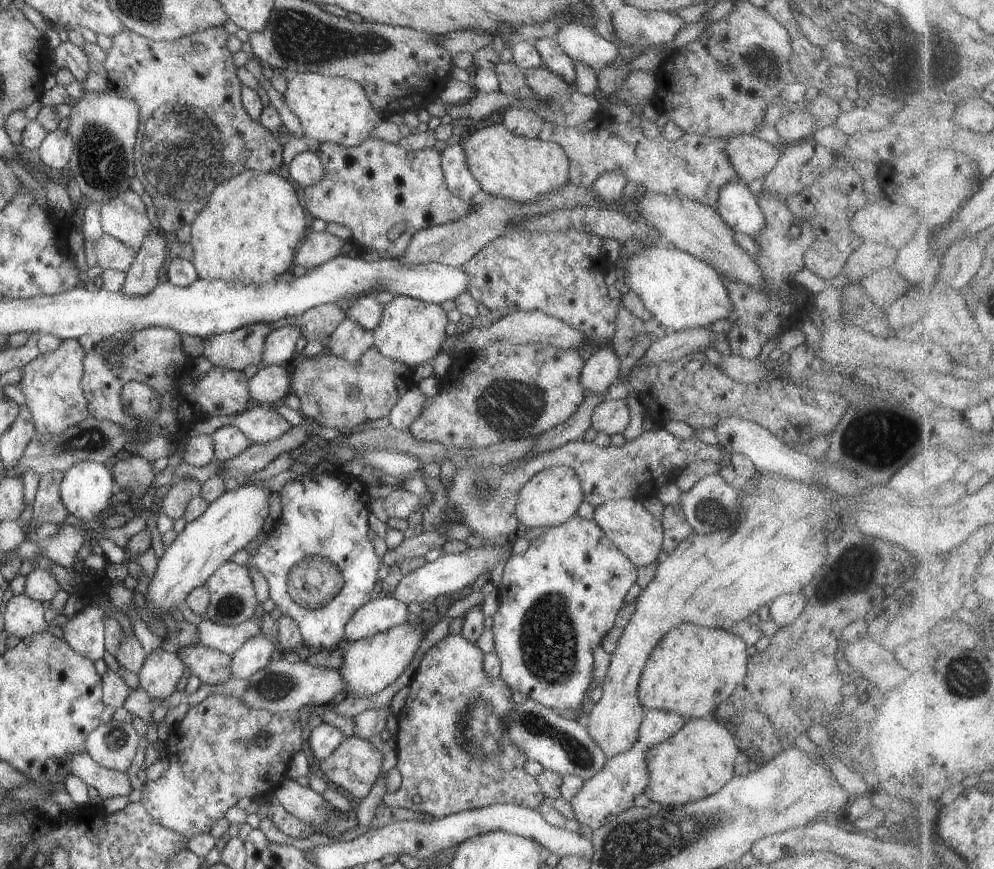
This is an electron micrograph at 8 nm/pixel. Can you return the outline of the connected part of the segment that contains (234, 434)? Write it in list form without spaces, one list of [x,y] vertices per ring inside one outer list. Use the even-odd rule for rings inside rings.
[[[223,425],[210,434],[214,446],[214,458],[220,463],[237,456],[250,445],[250,440],[233,425]]]

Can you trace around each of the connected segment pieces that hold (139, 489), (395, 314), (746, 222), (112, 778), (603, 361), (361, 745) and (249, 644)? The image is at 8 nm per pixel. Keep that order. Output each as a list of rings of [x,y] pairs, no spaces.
[[[121,454],[118,456],[118,461],[113,463],[110,468],[110,473],[113,477],[116,490],[127,489],[130,492],[130,500],[127,502],[129,505],[133,504],[145,491],[149,488],[154,480],[153,467],[149,461],[146,461],[139,455]]]
[[[403,295],[394,296],[382,306],[378,323],[372,331],[373,344],[381,356],[399,361],[414,369],[443,348],[446,312],[435,303],[426,303]]]
[[[739,178],[726,182],[718,190],[714,209],[729,228],[750,238],[764,225],[764,216],[756,203],[756,196]]]
[[[85,751],[68,758],[70,774],[98,792],[99,803],[111,797],[127,796],[131,791],[126,773],[100,767]]]
[[[601,346],[593,350],[589,358],[584,361],[579,375],[585,395],[605,394],[608,386],[617,382],[619,368],[619,358],[611,346]]]
[[[353,736],[344,737],[329,756],[318,761],[318,765],[332,788],[338,789],[340,792],[346,791],[353,797],[362,799],[380,773],[382,755],[368,740],[364,741]]]
[[[265,634],[250,636],[235,652],[230,655],[230,673],[233,679],[247,679],[256,670],[263,668],[268,661],[277,656],[274,642]]]

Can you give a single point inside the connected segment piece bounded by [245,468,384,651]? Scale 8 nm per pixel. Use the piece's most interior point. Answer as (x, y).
(325, 515)

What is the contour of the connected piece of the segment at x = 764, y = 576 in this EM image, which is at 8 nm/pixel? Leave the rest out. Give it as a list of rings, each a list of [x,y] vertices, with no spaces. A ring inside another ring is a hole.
[[[759,472],[739,483],[736,490],[739,524],[720,531],[688,535],[668,555],[660,557],[653,578],[641,588],[635,600],[635,611],[610,654],[610,663],[601,684],[602,695],[587,717],[588,734],[607,758],[624,753],[637,740],[644,710],[638,699],[638,682],[649,652],[663,632],[681,622],[729,630],[735,620],[743,621],[760,606],[770,605],[780,594],[800,591],[813,578],[817,568],[823,566],[828,553],[826,534],[823,534],[825,510],[839,498],[835,492],[833,498],[829,498],[831,492],[827,488]]]

